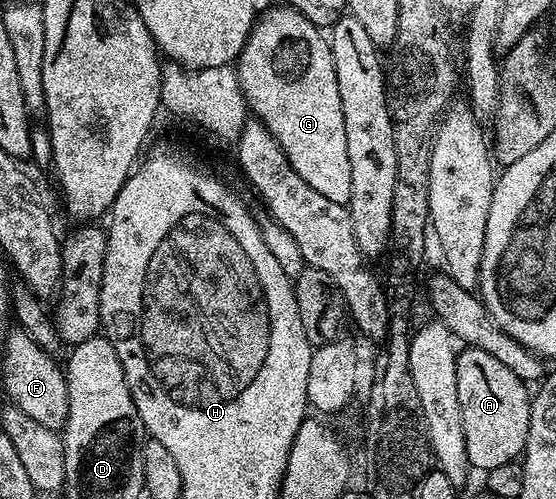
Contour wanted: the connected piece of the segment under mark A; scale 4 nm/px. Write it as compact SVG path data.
M469 347L458 355L458 398L464 415L464 439L468 459L475 470L489 471L500 463L519 460L523 456L528 427L532 393L527 382L522 381L500 359Z

